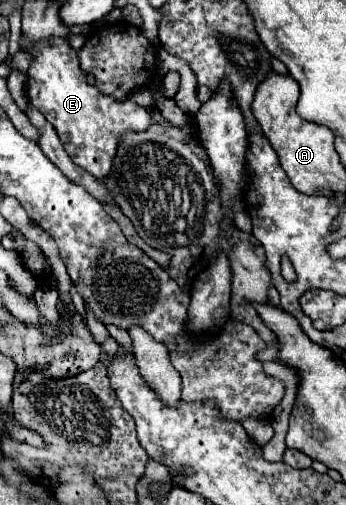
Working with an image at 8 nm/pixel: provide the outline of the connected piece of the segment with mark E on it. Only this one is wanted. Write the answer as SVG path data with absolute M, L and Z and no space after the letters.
M62 37L38 43L22 41L22 49L28 49L34 55L26 83L28 101L54 125L70 159L96 179L104 179L112 169L120 139L128 131L146 131L152 125L152 113L132 99L114 101L88 85L86 75L80 71L76 51Z

